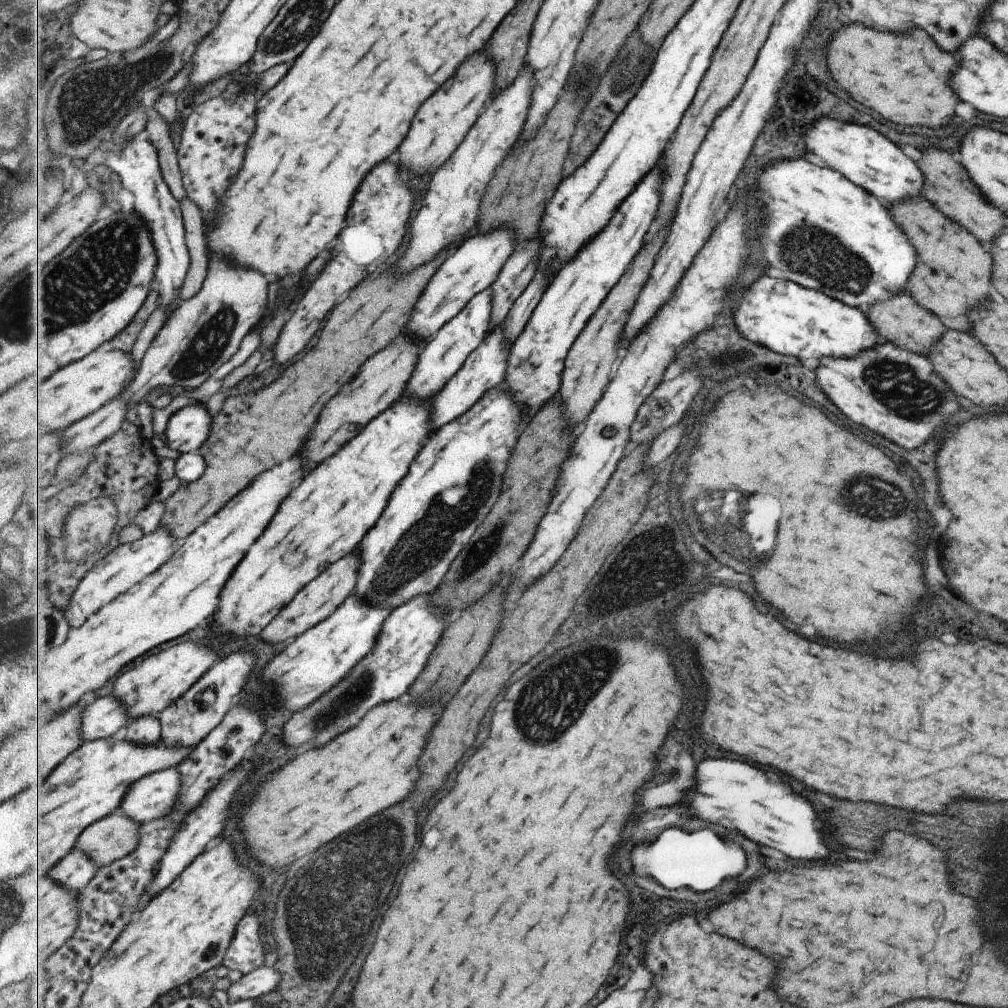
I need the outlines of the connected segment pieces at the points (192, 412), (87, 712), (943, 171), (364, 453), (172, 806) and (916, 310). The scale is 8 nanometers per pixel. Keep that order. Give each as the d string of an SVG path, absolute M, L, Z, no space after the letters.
M193 401L189 406L176 411L170 418L164 434L168 440L167 446L176 450L179 456L185 453L199 452L203 444L207 442L207 438L211 436L211 414L209 414L205 403Z
M111 694L107 698L99 698L91 706L84 708L82 714L83 743L114 737L123 726L131 722L122 703Z
M929 146L929 148L922 149L921 157L914 163L924 178L920 190L923 198L927 199L941 214L970 232L986 248L990 240L999 234L1000 228L1005 225L1004 214L979 192L964 168L955 162L949 152Z
M417 399L421 404L417 404L415 400L401 400L401 402L397 402L393 408L389 408L385 414L381 414L375 422L371 422L371 426L367 426L367 430L363 430L363 434L359 434L359 438L355 438L355 442L351 442L351 446L345 446L339 454L335 454L335 458L331 458L331 462L327 462L327 466L319 466L319 470L315 470L315 474L309 474L297 488L295 488L295 492L291 492L291 498L287 498L287 502L283 502L283 506L279 508L279 514L277 514L277 518L275 518L275 522L271 522L271 526L267 528L267 534L263 534L263 538L259 538L259 542L253 546L253 550L251 550L251 554L247 554L247 558L243 560L243 564L239 564L239 570L231 576L231 582L227 582L227 586L225 586L225 590L223 590L223 598L221 598L221 606L219 606L219 612L217 612L217 616L215 616L215 622L213 622L213 632L215 634L227 634L229 636L234 636L236 639L238 638L251 638L251 636L259 636L265 629L266 626L269 626L275 618L277 618L277 614L293 600L293 596L298 596L297 592L301 593L303 588L311 582L311 580L315 580L319 574L323 574L323 570L327 570L327 568L330 568L331 565L334 565L338 560L341 560L343 557L346 557L348 554L353 553L355 550L357 550L358 545L363 540L363 538L366 537L366 534L370 532L371 529L374 528L375 525L378 524L380 518L382 517L382 514L386 512L386 508L388 505L388 502L390 501L390 498L392 497L392 494L394 493L394 490L398 488L398 484L404 480L404 478L407 476L407 473L410 472L411 464L413 464L413 460L415 460L415 456L418 456L419 453L421 453L421 448L423 448L423 444L425 444L425 440L427 440L427 436L429 436L429 416L431 416L431 406L427 404L427 400L425 399L425 404L423 404L423 399Z
M171 767L140 778L127 789L122 812L141 825L176 809L182 795L182 774Z
M893 295L884 301L870 304L863 310L870 325L875 329L879 341L893 343L900 349L927 356L930 346L943 334L946 329L941 321L928 310L921 308L909 295Z

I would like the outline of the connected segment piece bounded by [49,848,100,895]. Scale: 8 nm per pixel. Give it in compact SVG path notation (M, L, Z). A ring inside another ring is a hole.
M75 848L49 874L63 888L79 895L93 880L99 868L93 859Z

